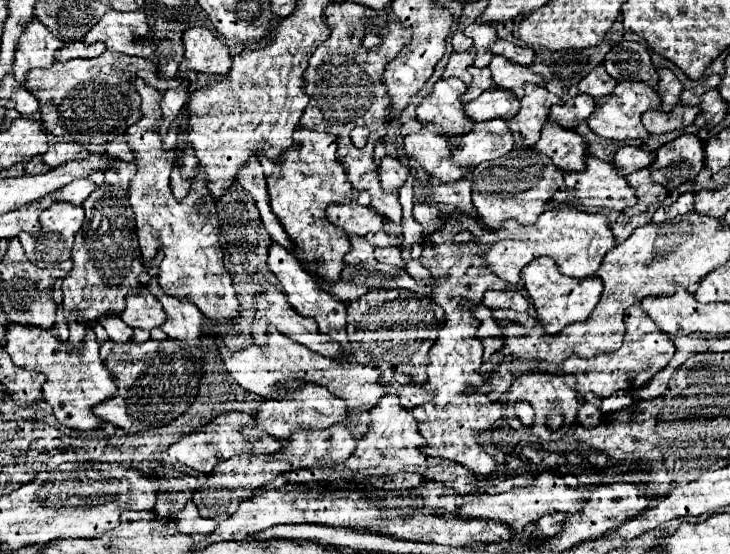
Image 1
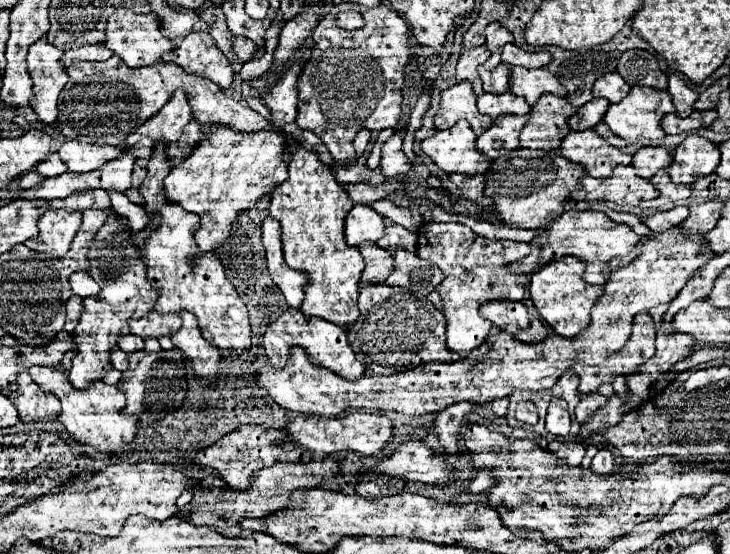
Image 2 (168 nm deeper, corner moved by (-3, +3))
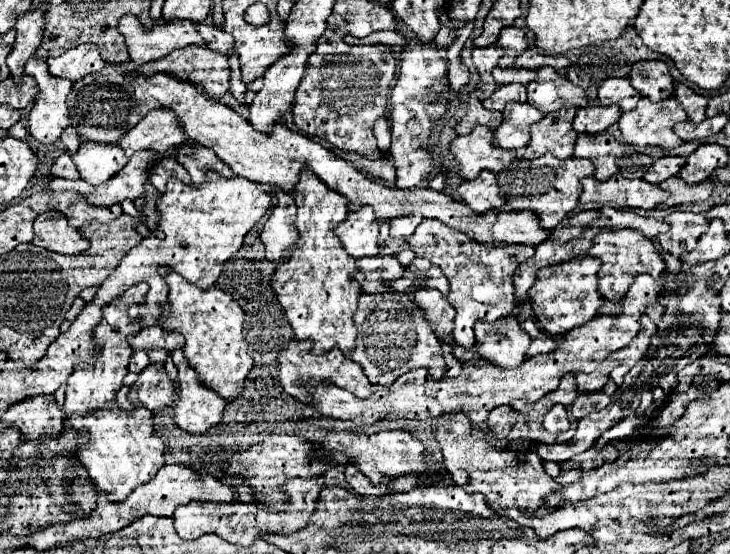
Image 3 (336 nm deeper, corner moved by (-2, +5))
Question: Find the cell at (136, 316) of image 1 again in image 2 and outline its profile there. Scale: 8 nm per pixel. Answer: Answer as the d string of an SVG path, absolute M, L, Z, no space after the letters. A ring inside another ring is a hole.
M155 309L149 311L141 319L129 321L129 331L139 337L161 337L173 335L181 327L181 317L177 313L157 313Z

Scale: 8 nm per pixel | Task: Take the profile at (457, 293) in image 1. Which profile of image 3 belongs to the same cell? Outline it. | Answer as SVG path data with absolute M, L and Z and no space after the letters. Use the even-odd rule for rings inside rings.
M424 219L412 237L400 243L396 241L396 245L392 239L392 247L390 247L390 237L388 237L380 245L380 255L398 255L402 249L412 249L416 257L424 257L432 261L432 265L438 265L444 271L444 275L448 277L450 281L448 303L456 309L454 341L464 349L470 349L476 345L474 341L474 323L476 321L494 323L496 319L508 315L508 311L512 309L510 303L514 303L512 293L514 293L515 270L535 253L535 249L524 245L488 247L474 243L468 239L468 235L458 233L436 219Z

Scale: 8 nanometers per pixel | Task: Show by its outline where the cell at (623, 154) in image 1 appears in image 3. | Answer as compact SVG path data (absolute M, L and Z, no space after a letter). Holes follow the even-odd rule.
M660 157L660 159L656 159L656 161L652 163L652 167L646 171L644 181L658 185L658 183L666 181L668 177L678 175L682 167L684 167L684 157Z

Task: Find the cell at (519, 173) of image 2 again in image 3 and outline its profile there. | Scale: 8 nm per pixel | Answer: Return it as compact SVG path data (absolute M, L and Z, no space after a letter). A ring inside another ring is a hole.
M546 153L540 159L524 161L516 159L510 169L498 173L500 189L506 197L506 209L532 209L540 217L544 229L554 229L558 223L578 207L578 197L582 193L580 181L594 175L594 165L590 159L556 159Z

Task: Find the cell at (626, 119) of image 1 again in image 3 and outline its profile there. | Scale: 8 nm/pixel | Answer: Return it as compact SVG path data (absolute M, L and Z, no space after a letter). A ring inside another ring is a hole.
M642 97L634 111L622 113L618 125L626 143L674 149L684 143L674 133L674 125L680 121L688 121L688 115L674 97L660 103L652 103L650 99Z

